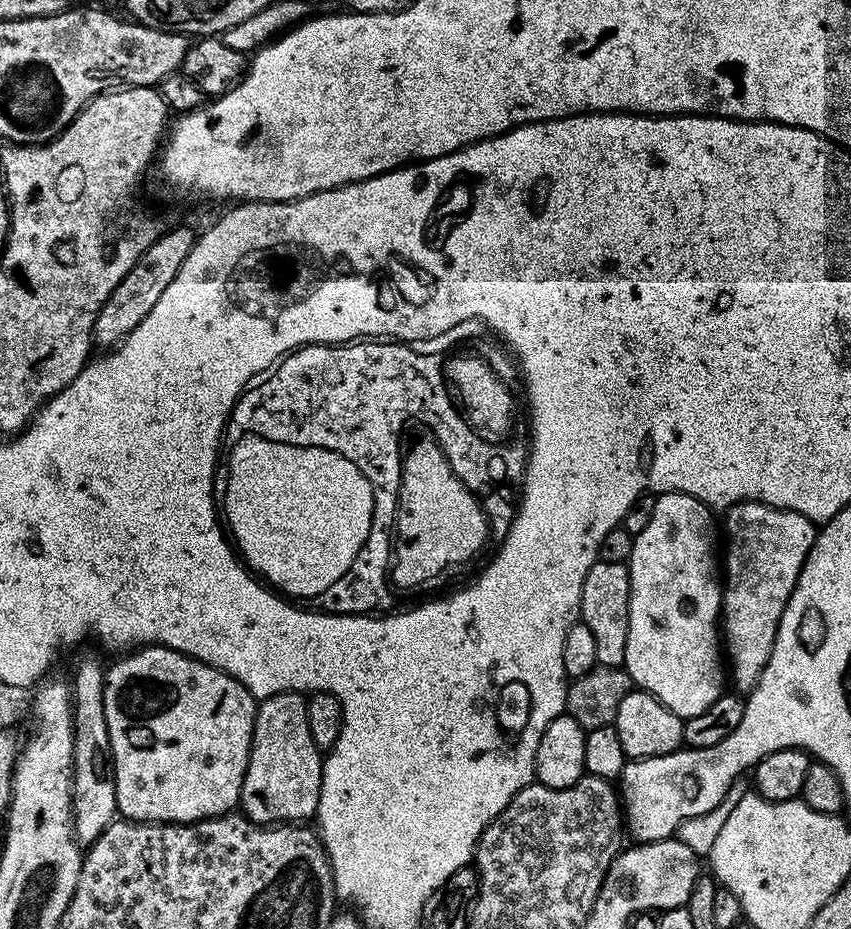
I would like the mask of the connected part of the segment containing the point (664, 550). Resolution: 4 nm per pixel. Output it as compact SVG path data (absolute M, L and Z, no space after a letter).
M685 492L659 493L655 502L650 522L635 533L632 556L626 561L632 589L628 599L628 637L623 667L637 689L649 692L675 716L687 718L710 710L726 692L726 664L722 659L722 632L718 627L722 616L722 584L718 579L717 561L716 564L712 561L714 512L696 496Z

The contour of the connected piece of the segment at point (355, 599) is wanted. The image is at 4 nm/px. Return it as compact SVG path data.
M403 457L396 459L396 472L392 472L392 484L384 484L384 476L376 480L376 488L380 490L377 500L377 512L374 528L370 538L361 551L361 555L351 563L350 570L338 578L336 585L328 589L320 601L320 610L330 612L332 615L367 615L377 611L384 600L388 590L388 575L392 564L392 551L394 548L394 525L395 516L399 504L388 496L392 488L400 488L401 484L401 462Z

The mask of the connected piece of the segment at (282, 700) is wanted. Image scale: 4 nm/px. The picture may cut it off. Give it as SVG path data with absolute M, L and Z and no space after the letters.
M279 692L263 697L256 709L252 749L248 755L248 772L244 775L240 791L239 811L253 824L261 826L292 826L297 822L311 821L318 810L323 773L322 752L312 740L305 693Z

